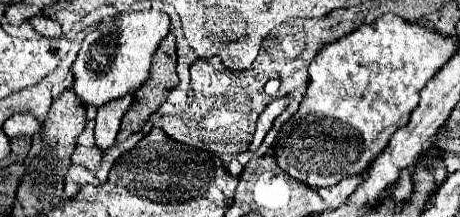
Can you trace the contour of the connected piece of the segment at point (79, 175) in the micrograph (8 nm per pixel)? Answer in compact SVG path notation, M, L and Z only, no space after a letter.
M71 164L71 168L65 172L65 198L75 198L77 192L79 192L85 184L97 186L99 180L95 178L95 174L87 172L83 166Z

